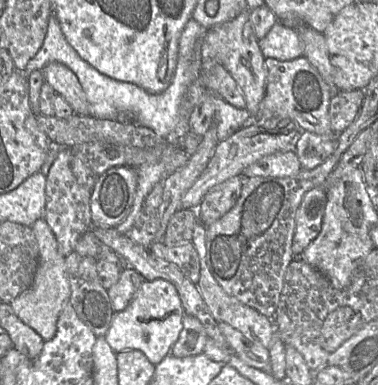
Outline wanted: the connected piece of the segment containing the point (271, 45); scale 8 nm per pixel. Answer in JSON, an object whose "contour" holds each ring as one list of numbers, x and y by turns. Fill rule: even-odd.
{"contour":[[280,21,258,42,265,58,290,61,303,56,303,45,297,30,284,26]]}

